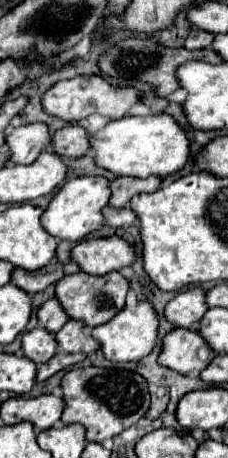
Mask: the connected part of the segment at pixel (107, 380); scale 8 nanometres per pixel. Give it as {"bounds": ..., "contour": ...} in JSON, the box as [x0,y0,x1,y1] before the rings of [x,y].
{"bounds":[62,368,150,442],"contour":[[[72,368],[64,374],[62,382],[62,398],[64,398],[64,424],[82,424],[86,428],[88,442],[102,442],[106,438],[118,436],[124,428],[134,426],[150,406],[150,394],[146,380],[128,370],[116,368]]]}

